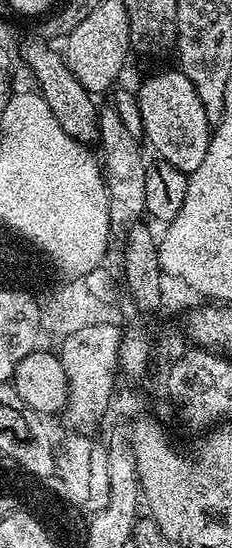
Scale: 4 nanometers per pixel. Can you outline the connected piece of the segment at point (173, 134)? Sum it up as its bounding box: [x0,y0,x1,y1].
[135,70,211,174]

